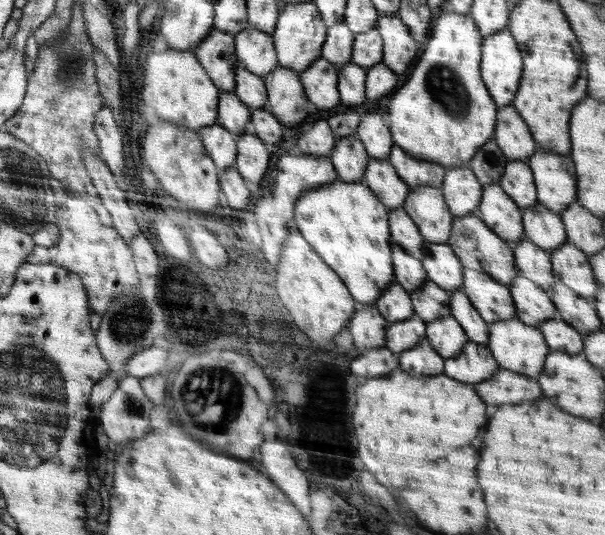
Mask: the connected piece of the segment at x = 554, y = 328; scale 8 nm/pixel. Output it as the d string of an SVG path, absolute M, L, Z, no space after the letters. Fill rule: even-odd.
M558 316L544 321L539 330L544 335L544 341L550 351L561 351L573 355L583 350L584 336Z

